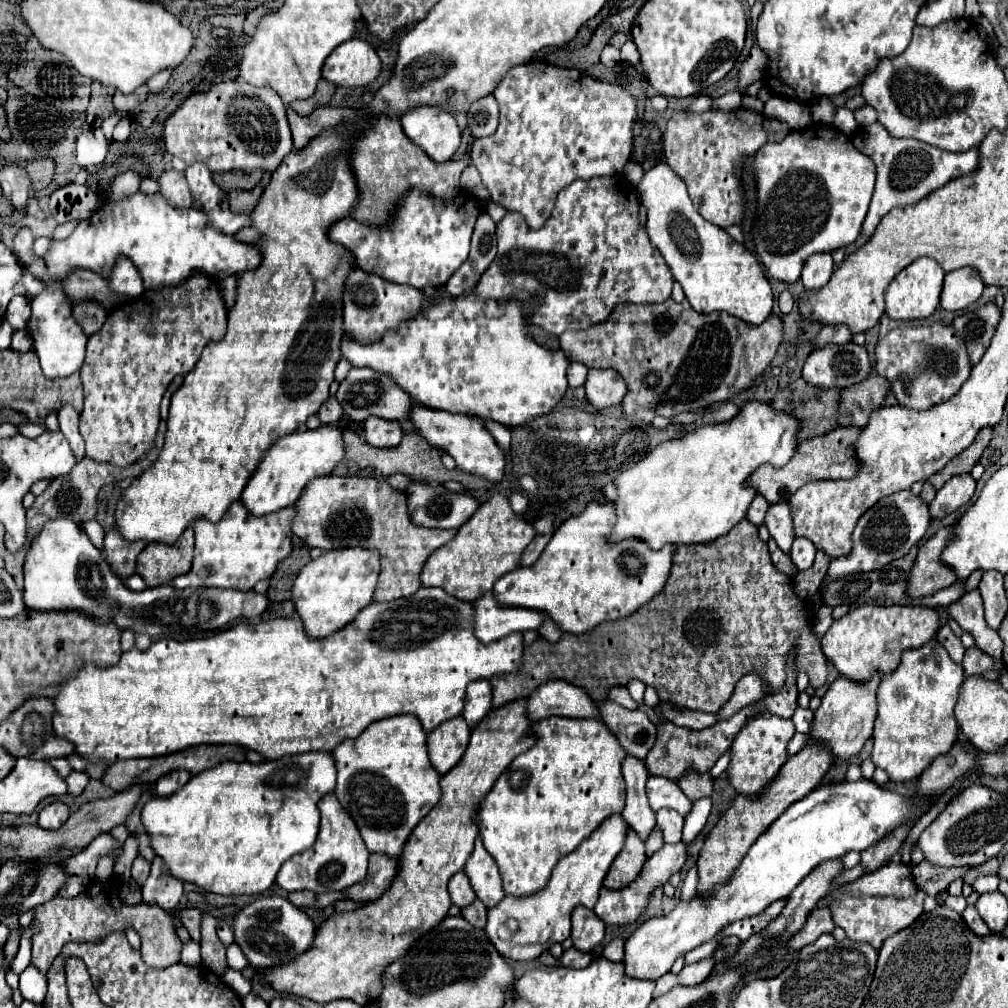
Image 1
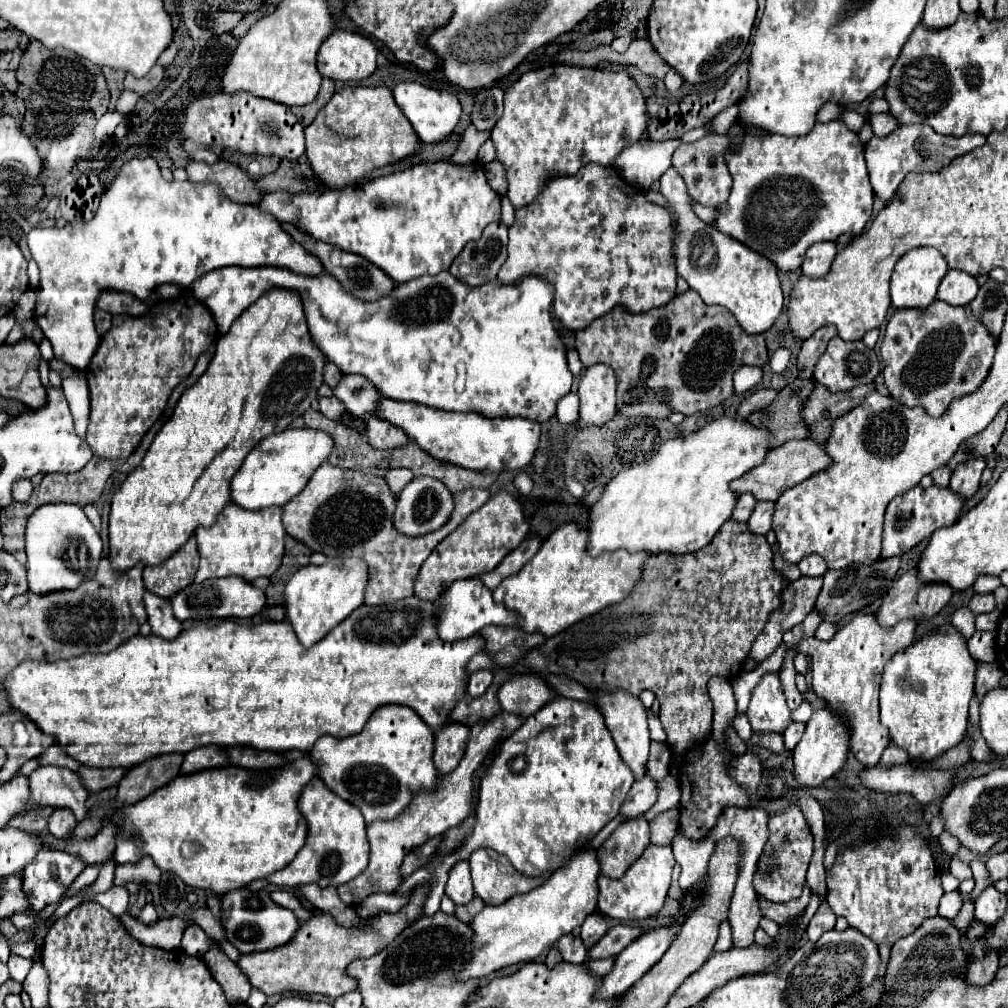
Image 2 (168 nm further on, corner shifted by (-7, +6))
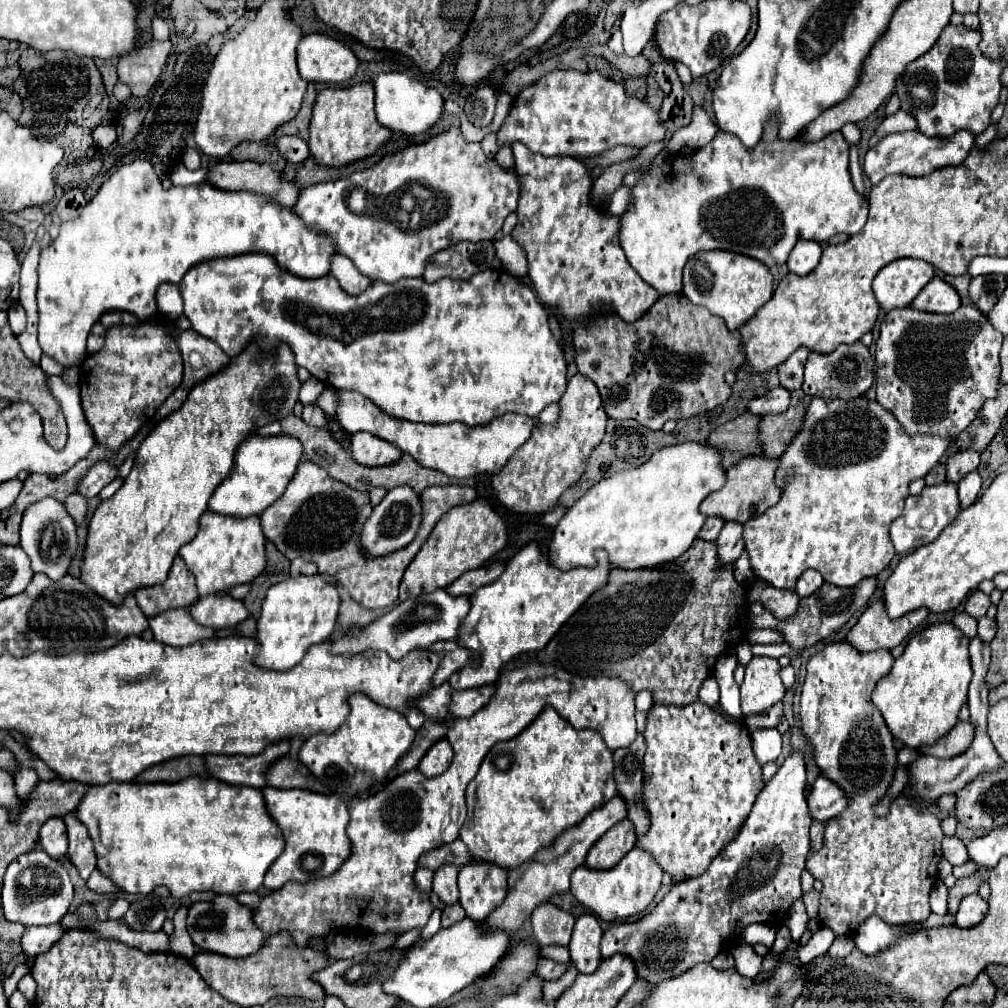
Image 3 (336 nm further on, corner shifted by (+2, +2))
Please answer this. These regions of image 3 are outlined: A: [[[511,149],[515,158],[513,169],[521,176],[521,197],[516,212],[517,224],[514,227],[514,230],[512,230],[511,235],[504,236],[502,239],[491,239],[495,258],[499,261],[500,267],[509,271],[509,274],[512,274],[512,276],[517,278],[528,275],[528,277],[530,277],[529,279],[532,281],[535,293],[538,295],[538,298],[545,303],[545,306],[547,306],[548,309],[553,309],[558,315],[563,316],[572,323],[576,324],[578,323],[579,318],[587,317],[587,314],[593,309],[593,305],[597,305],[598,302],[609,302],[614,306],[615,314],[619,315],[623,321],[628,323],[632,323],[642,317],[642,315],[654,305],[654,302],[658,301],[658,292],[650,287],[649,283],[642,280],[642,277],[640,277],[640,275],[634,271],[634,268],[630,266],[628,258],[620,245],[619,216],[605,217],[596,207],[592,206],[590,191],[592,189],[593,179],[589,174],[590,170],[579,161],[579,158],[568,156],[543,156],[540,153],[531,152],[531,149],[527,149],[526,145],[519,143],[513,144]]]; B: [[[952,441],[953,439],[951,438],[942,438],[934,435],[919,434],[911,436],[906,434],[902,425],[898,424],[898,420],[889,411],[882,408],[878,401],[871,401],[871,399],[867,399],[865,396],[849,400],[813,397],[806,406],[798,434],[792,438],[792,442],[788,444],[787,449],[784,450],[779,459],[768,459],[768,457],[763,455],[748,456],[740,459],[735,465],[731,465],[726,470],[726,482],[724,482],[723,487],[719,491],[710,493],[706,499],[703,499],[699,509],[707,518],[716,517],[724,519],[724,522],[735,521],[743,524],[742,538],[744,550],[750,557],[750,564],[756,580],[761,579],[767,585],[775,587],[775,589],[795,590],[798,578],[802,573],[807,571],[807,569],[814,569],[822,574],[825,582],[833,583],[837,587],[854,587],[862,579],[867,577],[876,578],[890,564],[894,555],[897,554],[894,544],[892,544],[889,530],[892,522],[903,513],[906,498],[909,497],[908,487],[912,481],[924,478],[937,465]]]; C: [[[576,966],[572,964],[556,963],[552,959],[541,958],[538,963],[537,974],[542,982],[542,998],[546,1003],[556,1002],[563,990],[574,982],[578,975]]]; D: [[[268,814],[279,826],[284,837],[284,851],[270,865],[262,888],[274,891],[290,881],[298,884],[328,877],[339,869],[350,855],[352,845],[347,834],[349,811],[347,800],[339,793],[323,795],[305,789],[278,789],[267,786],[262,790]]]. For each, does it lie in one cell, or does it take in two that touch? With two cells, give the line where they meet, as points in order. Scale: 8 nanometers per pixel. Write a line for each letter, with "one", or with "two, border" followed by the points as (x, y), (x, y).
A: two, border (511, 235), (525, 251), (527, 274)
B: two, border (779, 459), (774, 474), (774, 482), (780, 489), (779, 499), (760, 514), (742, 523)
C: two, border (569, 964), (567, 969), (557, 978), (543, 980)
D: one

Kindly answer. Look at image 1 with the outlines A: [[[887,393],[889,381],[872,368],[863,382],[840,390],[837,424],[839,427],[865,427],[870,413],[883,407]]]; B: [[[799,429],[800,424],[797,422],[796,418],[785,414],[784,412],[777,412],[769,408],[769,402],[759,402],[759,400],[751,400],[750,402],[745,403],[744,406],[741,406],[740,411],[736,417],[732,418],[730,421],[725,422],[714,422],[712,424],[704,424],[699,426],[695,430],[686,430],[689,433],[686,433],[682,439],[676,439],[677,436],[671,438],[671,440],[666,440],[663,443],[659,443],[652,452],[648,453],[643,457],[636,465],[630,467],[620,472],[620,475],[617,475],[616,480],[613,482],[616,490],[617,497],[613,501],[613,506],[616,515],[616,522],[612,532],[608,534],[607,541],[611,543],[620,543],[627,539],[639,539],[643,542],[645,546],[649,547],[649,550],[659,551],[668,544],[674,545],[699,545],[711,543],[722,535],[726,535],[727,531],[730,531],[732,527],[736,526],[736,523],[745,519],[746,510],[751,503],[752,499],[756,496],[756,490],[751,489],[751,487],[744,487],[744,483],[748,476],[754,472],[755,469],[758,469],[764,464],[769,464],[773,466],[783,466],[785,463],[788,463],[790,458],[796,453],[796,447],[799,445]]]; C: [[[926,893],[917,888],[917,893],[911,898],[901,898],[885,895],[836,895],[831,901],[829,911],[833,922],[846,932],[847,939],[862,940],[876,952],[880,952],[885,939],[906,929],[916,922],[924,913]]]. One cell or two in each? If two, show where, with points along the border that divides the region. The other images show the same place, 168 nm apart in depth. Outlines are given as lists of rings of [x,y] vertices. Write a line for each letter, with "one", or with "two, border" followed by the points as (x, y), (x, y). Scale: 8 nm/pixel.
A: one
B: one
C: one

